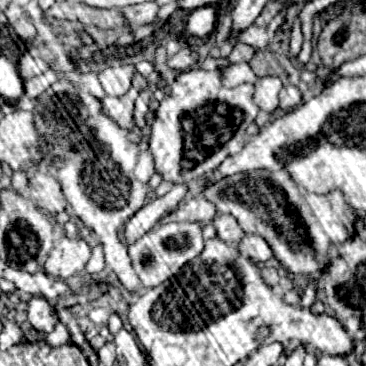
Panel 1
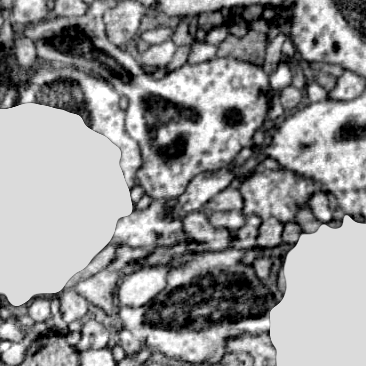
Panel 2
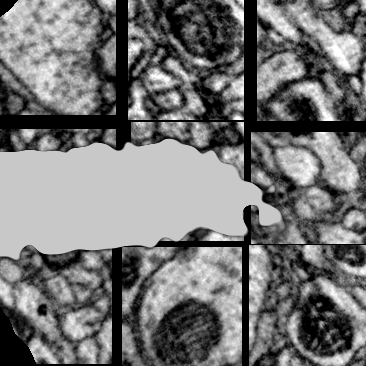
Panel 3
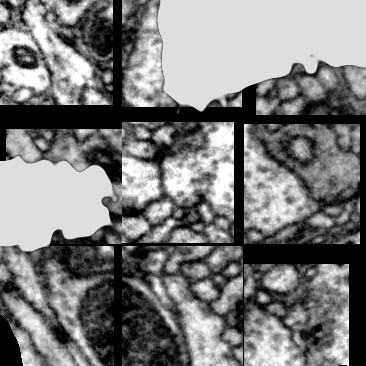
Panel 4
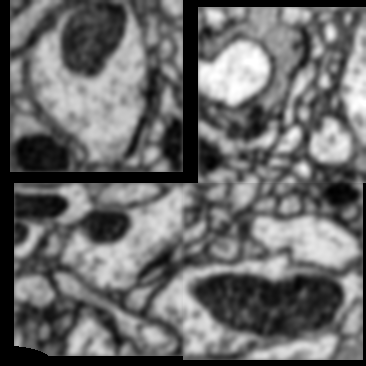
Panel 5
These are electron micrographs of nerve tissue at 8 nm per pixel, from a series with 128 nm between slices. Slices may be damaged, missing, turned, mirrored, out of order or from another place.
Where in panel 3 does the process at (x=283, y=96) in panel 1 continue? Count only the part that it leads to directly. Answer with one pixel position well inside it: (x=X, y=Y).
(x=45, y=144)

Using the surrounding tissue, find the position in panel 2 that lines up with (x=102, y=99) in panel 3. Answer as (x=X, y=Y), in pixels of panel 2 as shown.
(x=288, y=164)

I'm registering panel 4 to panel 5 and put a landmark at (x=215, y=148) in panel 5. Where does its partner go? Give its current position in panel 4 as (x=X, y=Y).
(x=217, y=171)

